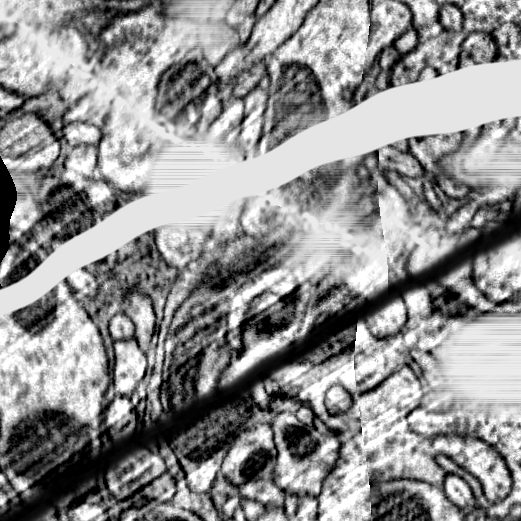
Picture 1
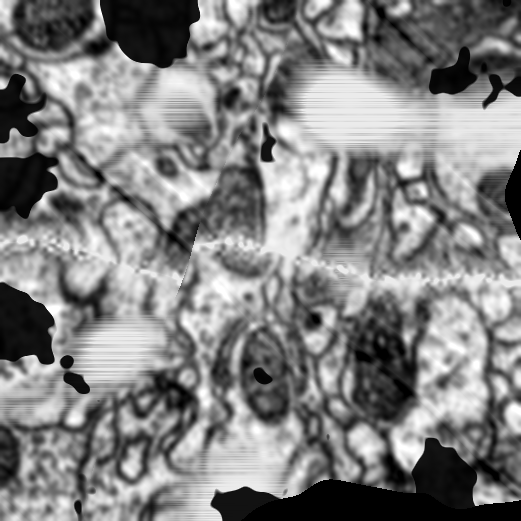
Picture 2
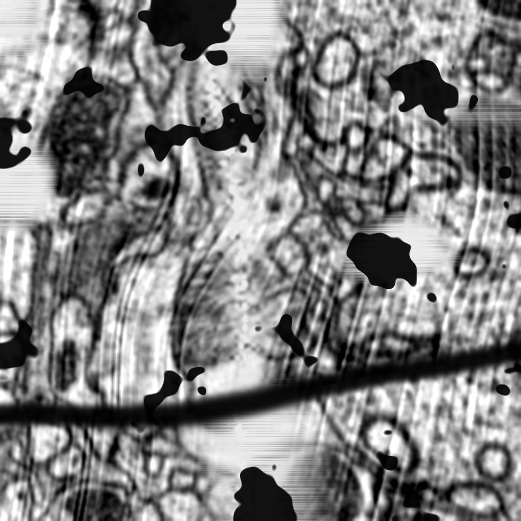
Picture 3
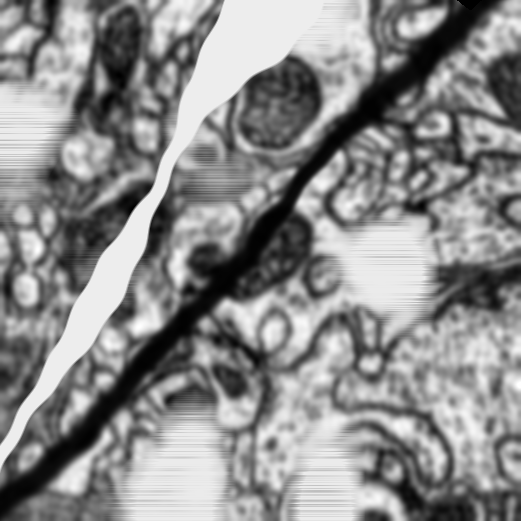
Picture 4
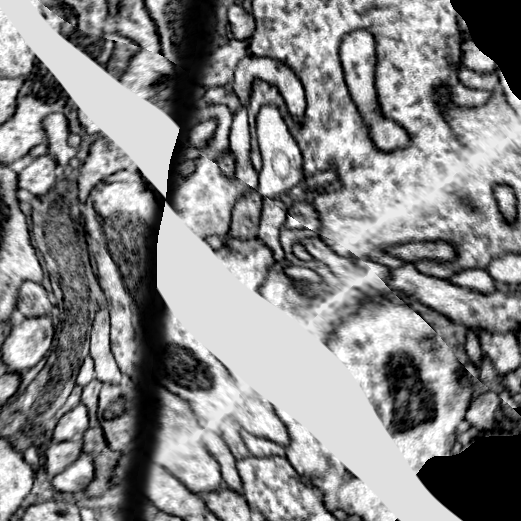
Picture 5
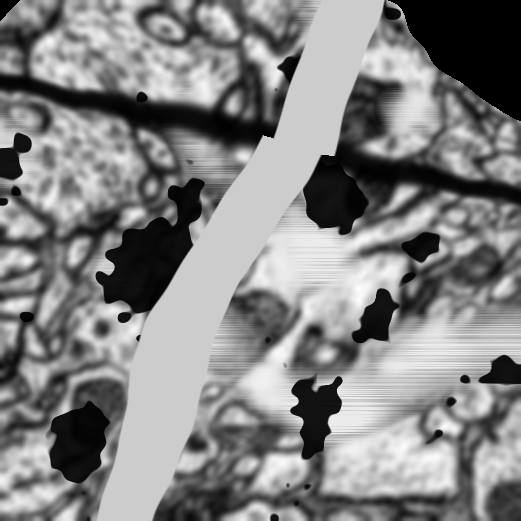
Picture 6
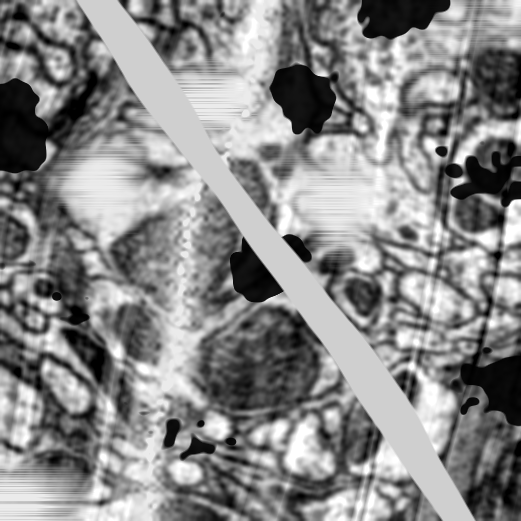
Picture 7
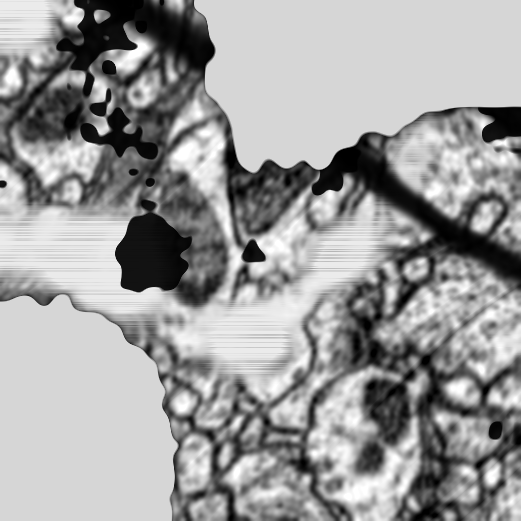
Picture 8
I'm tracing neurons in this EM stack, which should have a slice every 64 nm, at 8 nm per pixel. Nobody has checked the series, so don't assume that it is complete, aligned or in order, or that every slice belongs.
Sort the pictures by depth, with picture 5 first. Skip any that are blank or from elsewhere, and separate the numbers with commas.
5, 8, 6, 3, 2, 1, 4, 7

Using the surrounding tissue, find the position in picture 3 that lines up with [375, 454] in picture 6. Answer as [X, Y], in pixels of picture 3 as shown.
[13, 261]

